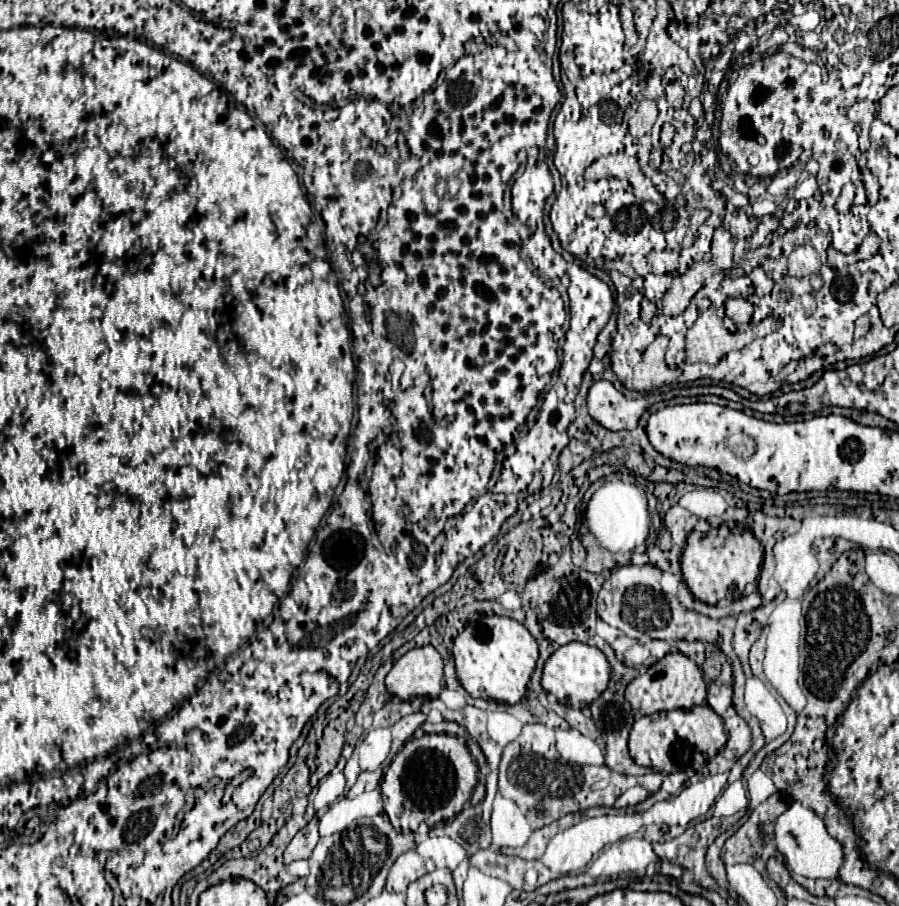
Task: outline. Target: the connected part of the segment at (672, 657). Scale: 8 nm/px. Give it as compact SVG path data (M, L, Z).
M668 653L664 659L660 659L652 667L648 667L646 673L642 673L634 681L630 681L630 685L626 687L626 701L632 705L632 709L638 715L644 715L644 717L652 715L652 713L660 713L660 711L668 711L668 709L690 709L690 707L706 703L706 681L704 681L698 665L694 661L690 661L686 655Z

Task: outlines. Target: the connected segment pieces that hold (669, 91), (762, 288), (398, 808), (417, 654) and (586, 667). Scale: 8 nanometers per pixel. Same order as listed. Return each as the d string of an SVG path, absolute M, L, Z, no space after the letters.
M670 83L667 85L665 93L669 104L673 105L674 109L679 109L685 95L684 88L680 84Z
M756 267L751 273L753 280L753 287L755 293L760 297L769 295L773 288L773 282L767 277L766 273L761 267Z
M424 735L420 739L412 739L404 745L404 749L394 757L390 763L384 781L380 785L382 789L382 803L384 811L390 817L392 825L408 825L412 831L418 829L420 823L426 823L428 827L434 827L438 823L452 821L464 807L466 801L470 801L474 789L478 783L478 765L472 759L466 743L458 741L458 737L450 735Z
M432 647L410 649L386 675L386 689L402 701L416 697L434 699L444 685L444 663L440 653Z
M574 641L574 643L560 647L544 663L542 687L562 703L590 705L596 697L600 697L606 691L610 675L612 675L612 667L610 667L606 655L598 647L590 647L586 643Z

